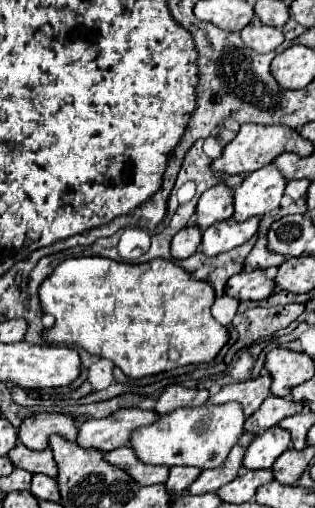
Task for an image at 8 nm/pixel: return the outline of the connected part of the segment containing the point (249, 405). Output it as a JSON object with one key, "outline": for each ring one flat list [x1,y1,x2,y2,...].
{"outline":[[263,372,261,376,247,380,247,382,237,382,231,386,223,386,217,394,209,398,211,404,225,404,231,400,237,400,243,406,245,416,251,416,263,400,271,396,271,376,269,372]]}

